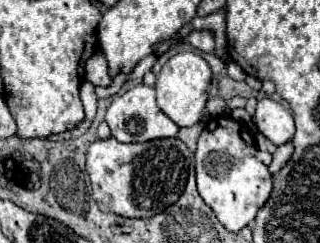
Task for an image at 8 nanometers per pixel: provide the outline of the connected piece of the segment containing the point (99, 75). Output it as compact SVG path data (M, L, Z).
M96 53L96 55L92 55L86 61L86 75L84 75L84 79L94 83L94 85L110 85L112 77L108 75L106 59L104 59L102 53Z

